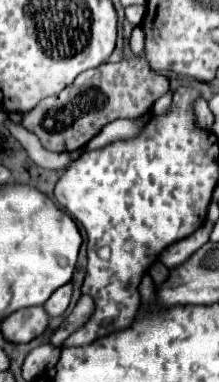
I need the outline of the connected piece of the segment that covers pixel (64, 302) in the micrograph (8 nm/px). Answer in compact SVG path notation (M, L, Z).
M66 283L64 287L56 289L56 291L50 295L48 303L44 303L44 309L48 311L50 317L58 317L58 315L62 315L62 313L68 309L70 299L72 299L72 283Z

